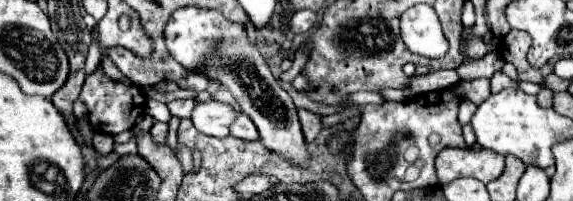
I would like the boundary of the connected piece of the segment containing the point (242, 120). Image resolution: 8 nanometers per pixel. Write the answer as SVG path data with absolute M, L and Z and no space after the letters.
M239 114L235 124L231 124L231 136L241 140L259 140L259 132L247 114Z

